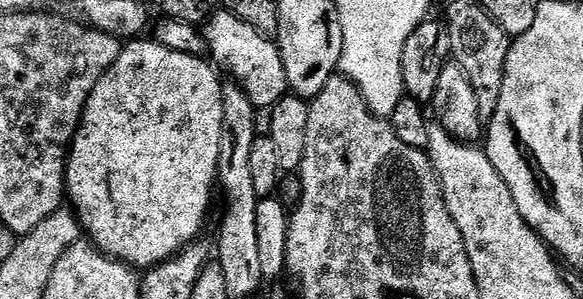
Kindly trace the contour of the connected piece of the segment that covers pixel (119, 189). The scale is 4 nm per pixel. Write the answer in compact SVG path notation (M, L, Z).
M135 38L122 45L117 62L97 82L93 94L83 111L83 120L75 132L75 140L67 157L67 190L66 199L70 207L75 209L83 231L101 252L122 260L124 264L136 269L146 270L155 268L161 262L171 259L183 251L189 244L200 239L199 231L207 220L207 211L211 208L211 191L217 188L219 175L219 155L223 149L223 86L219 80L220 73L202 55L191 56L188 53L178 53L177 50L167 49L165 45L156 43L151 38Z

